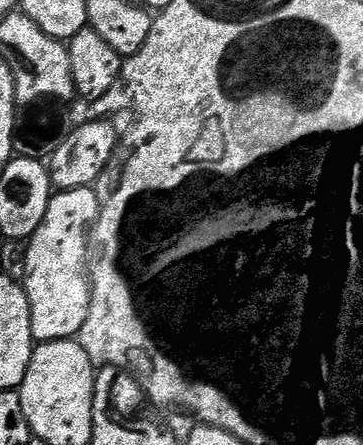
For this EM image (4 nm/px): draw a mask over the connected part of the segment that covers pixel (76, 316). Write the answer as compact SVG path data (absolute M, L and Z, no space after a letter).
M80 188L77 190L61 190L58 191L52 197L49 208L45 212L45 220L37 228L37 232L32 234L29 241L26 243L27 246L27 259L23 262L23 278L21 277L21 285L25 293L27 293L27 299L29 300L29 308L31 309L31 327L33 328L33 336L35 337L36 343L40 342L56 342L62 338L74 339L75 334L84 329L87 324L87 317L89 316L89 308L91 307L91 290L92 290L92 279L89 277L89 262L87 266L87 242L89 246L89 235L92 233L93 227L99 221L99 201L95 195L94 189L91 188Z

